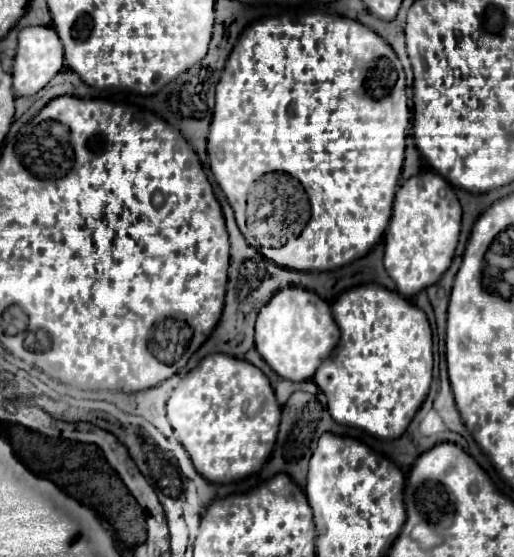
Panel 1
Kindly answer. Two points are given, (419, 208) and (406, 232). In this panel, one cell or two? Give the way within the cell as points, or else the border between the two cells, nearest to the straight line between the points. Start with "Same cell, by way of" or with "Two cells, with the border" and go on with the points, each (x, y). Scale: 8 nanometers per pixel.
Same cell, by way of (405, 217), (400, 227)

